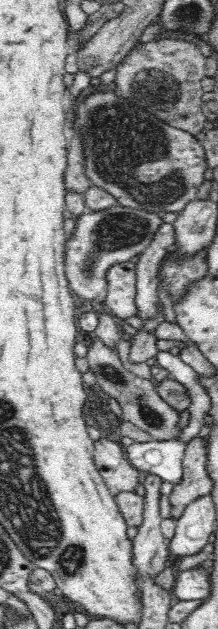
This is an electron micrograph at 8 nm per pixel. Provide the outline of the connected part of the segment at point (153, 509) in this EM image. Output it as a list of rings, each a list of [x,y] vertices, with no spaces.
[[[145,474],[142,484],[147,494],[144,497],[143,525],[131,545],[133,566],[137,568],[137,575],[145,578],[157,577],[164,569],[169,557],[169,546],[161,532],[162,521],[159,514],[159,485],[161,478],[155,474]]]

